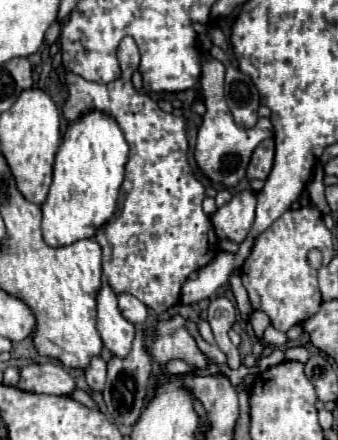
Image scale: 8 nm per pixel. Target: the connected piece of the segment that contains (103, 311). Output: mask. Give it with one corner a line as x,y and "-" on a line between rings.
104,282
102,288
98,290
98,320
96,320
96,328
102,336
104,346
118,358
126,358
130,348
132,348
132,340
136,334
134,324
130,324
118,310
116,304
116,294
112,292
112,288

